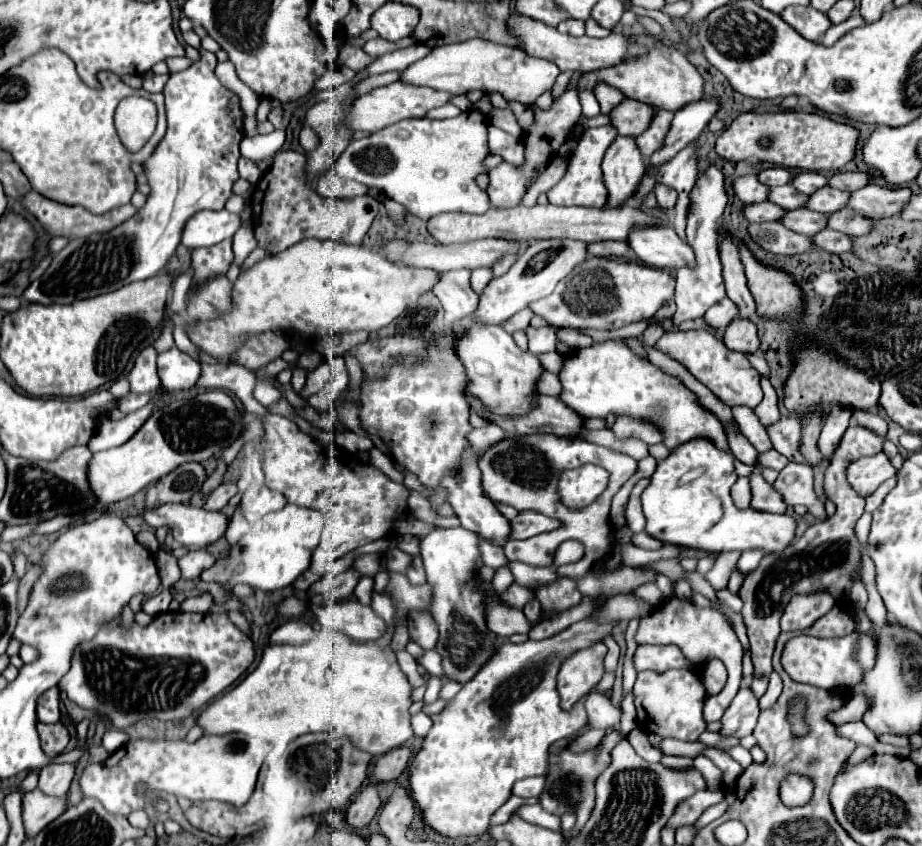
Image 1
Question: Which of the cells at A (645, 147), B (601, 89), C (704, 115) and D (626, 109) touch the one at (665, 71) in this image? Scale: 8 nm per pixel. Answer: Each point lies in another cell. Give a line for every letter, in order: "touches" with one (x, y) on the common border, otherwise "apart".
A: touches (665, 109)
B: touches (609, 85)
C: touches (689, 103)
D: touches (640, 101)

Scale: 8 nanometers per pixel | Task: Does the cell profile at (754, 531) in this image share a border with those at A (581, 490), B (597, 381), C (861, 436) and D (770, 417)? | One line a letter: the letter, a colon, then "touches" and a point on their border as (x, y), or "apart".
A: apart
B: touches (705, 439)
C: touches (784, 547)
D: apart

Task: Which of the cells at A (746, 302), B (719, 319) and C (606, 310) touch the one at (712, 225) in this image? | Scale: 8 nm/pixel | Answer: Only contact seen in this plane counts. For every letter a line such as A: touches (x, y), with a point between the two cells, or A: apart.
A: touches (721, 262)
B: touches (714, 305)
C: touches (675, 285)

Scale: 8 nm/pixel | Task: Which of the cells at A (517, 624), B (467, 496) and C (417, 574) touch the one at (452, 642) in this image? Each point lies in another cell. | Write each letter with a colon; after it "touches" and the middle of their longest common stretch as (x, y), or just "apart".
A: touches (485, 619)
B: touches (470, 530)
C: touches (424, 568)

